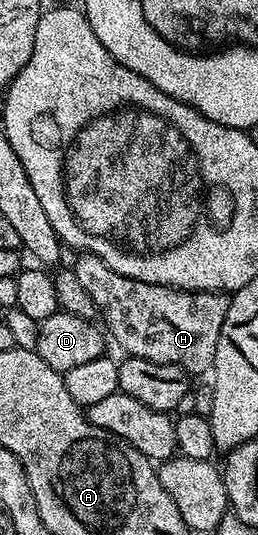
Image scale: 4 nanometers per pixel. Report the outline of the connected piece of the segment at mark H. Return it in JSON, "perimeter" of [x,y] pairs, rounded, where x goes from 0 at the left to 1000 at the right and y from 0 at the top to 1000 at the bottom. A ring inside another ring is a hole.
{"perimeter":[[[314,471],[295,480],[298,492],[279,492],[275,503],[306,520],[306,529],[322,531],[337,553],[368,561],[388,600],[419,630],[434,637],[442,632],[488,654],[481,660],[496,667],[601,673],[616,680],[678,680],[736,703],[779,699],[791,692],[795,697],[822,693],[849,621],[864,621],[864,598],[880,598],[891,559],[884,548],[833,542],[682,542],[659,535],[570,531],[554,523],[496,520],[415,501],[415,493],[399,493],[399,486],[384,486],[384,479],[364,475]]]}

